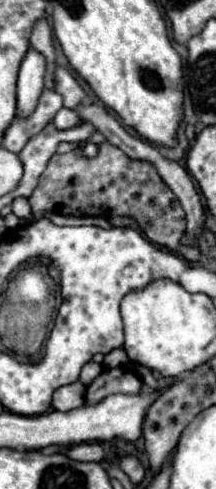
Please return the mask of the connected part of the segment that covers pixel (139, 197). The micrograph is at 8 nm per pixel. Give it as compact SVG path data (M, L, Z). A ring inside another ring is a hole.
M107 141L99 145L95 157L85 157L81 149L73 149L65 155L55 153L47 169L39 177L39 185L29 197L35 219L45 213L61 215L127 215L133 217L141 231L153 243L177 249L177 241L185 231L185 211L175 193L157 177L157 169L149 161L133 161Z

